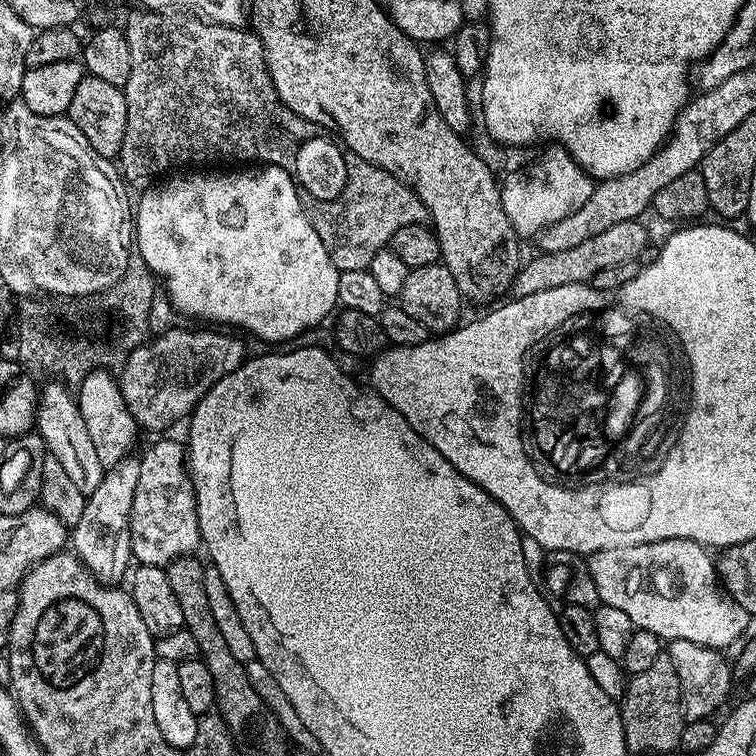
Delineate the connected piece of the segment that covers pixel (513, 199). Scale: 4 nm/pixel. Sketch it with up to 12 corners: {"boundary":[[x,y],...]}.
{"boundary":[[548,149],[500,184],[521,238],[574,214],[592,177]]}

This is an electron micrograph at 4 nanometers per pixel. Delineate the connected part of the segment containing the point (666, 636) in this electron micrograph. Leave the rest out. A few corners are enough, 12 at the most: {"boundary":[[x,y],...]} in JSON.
{"boundary":[[690,539],[594,552],[601,603],[726,650],[752,622]]}

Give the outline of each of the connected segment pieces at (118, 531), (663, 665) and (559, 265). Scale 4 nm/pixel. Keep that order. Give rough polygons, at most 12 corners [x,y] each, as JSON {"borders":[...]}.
{"borders":[[[139,459],[105,471],[71,525],[71,551],[102,584],[133,567]],[[667,654],[622,696],[629,753],[672,752],[685,726]],[[640,220],[521,263],[513,297],[595,281],[644,252]]]}

